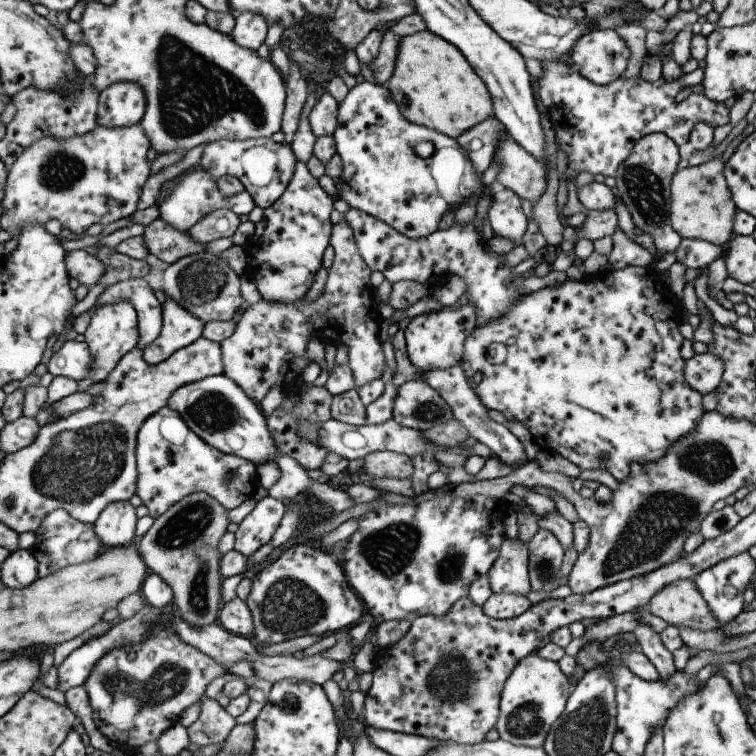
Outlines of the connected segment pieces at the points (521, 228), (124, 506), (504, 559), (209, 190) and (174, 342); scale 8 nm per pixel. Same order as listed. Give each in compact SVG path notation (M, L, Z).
M507 188L494 192L487 217L494 237L508 239L515 246L522 246L522 236L526 234L528 219L522 211L522 200L515 192Z
M130 501L110 502L94 522L94 532L105 548L120 548L136 542L136 510Z
M506 536L498 558L487 572L490 588L494 593L526 596L531 591L528 563L528 544L524 544L520 538L512 540Z
M198 169L190 170L184 176L180 176L176 182L172 182L170 196L157 196L155 205L160 208L159 218L162 218L168 226L184 232L216 210L232 210L236 216L248 216L254 210L256 203L246 190L240 194L228 196L228 198L222 196L222 192L218 190L216 179L208 171Z
M167 297L161 307L159 337L142 352L144 360L152 365L166 360L176 350L198 340L204 330L204 322L171 297Z

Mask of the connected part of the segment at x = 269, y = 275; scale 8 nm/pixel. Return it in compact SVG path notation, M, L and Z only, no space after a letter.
M297 160L290 184L272 206L263 210L263 217L260 222L255 224L254 235L251 238L254 248L256 248L256 254L245 267L245 275L253 279L262 299L268 302L282 302L282 304L292 302L294 304L296 300L305 298L306 293L314 284L314 276L322 268L323 252L330 244L333 226L330 214L332 214L335 200L322 190L319 179L310 174L306 164Z

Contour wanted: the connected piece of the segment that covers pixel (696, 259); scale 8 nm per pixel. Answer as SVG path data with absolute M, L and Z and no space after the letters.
M683 238L675 253L677 260L687 268L702 269L709 267L718 258L723 258L724 249L708 241Z

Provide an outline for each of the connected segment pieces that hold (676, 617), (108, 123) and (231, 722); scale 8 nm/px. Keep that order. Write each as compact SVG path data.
M693 578L666 584L658 594L652 596L646 609L677 629L712 632L720 628L714 612L696 588Z
M118 82L99 94L98 125L106 128L134 126L146 112L146 94L134 82Z
M204 696L201 701L199 719L187 728L190 743L203 748L225 742L232 728L236 726L236 719L226 712L216 698L209 699Z

